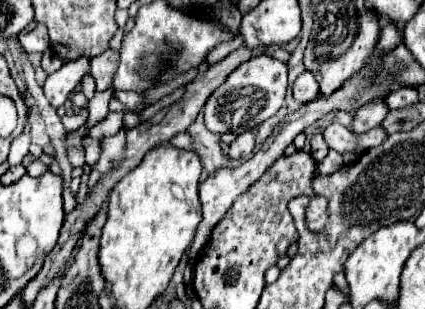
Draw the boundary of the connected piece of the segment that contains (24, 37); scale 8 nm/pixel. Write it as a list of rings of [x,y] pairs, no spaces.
[[[38,22],[28,24],[28,28],[24,28],[24,32],[20,32],[18,40],[26,52],[44,54],[50,48],[48,30],[44,28],[44,24],[38,24]]]

